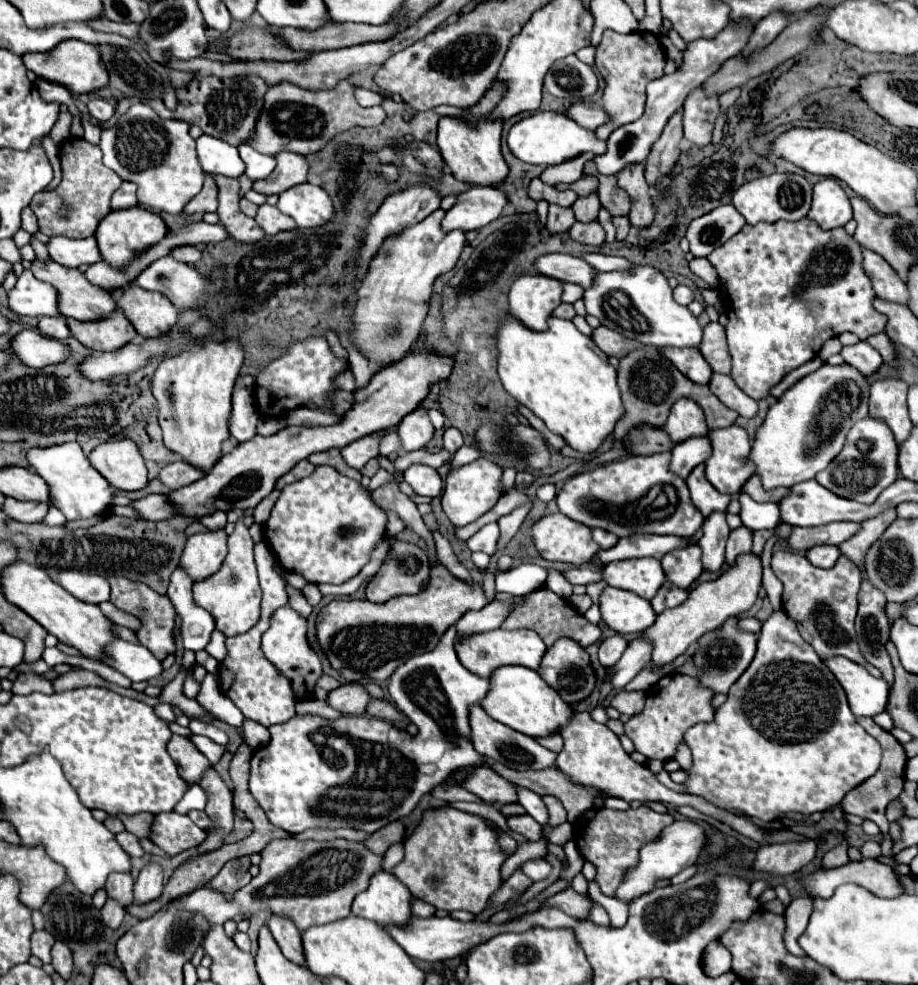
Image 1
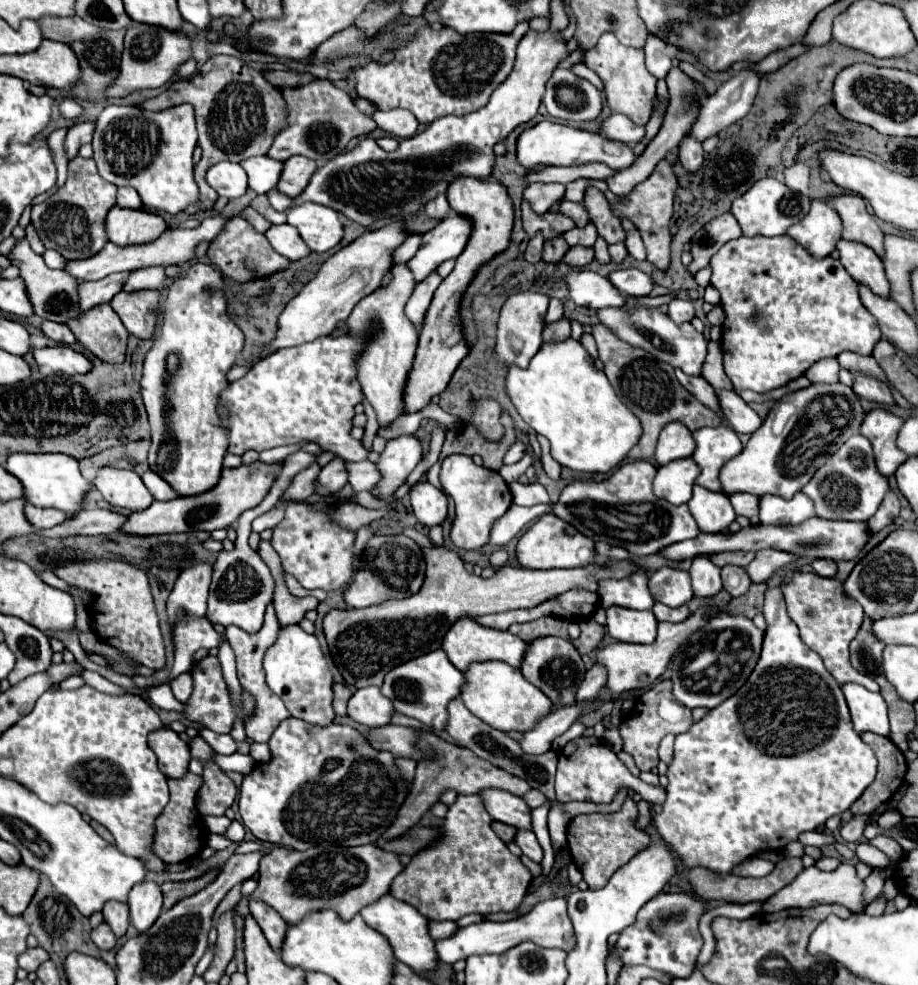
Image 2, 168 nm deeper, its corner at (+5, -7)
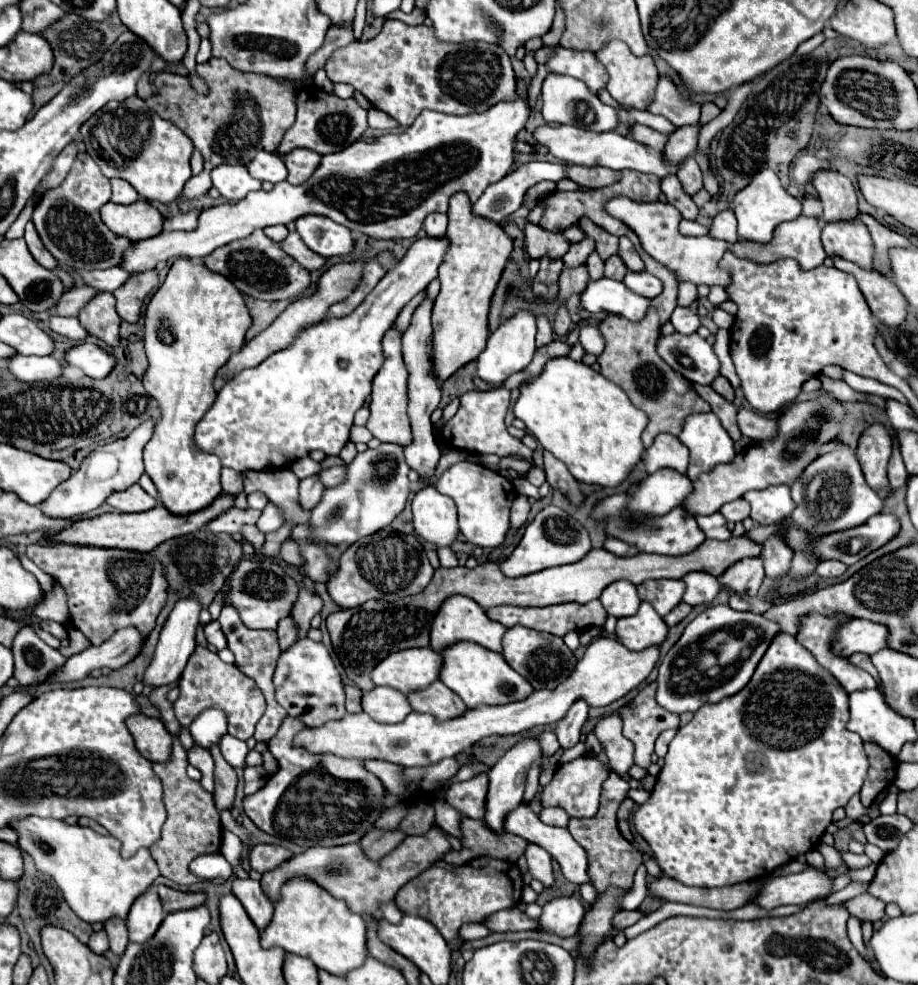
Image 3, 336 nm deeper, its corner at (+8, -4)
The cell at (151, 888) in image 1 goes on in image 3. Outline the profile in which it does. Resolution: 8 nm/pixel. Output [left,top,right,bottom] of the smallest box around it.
[127,889,165,943]

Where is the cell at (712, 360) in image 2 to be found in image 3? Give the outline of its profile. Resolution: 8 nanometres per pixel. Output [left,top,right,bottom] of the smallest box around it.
[711,377,733,401]

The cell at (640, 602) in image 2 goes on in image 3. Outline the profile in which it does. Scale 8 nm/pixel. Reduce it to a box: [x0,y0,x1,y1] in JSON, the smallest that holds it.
[599,581,641,619]

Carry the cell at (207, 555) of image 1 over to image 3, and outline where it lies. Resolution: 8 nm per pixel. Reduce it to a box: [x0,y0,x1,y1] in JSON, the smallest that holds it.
[143,599,201,687]

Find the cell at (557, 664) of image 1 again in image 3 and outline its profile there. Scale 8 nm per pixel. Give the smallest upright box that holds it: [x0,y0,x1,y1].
[503,625,577,689]

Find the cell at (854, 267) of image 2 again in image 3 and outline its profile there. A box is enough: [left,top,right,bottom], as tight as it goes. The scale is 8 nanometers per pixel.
[821,221,875,269]

